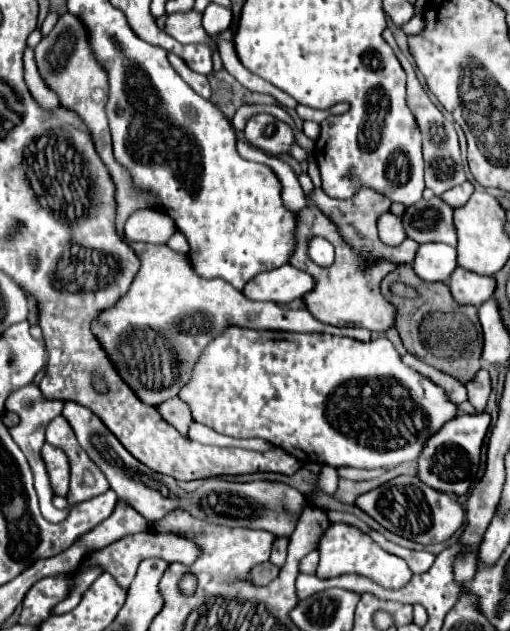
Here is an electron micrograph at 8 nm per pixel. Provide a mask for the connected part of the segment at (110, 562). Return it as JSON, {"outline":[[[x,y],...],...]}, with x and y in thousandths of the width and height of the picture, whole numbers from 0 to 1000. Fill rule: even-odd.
{"outline":[[[286,842],[286,845],[251,848],[251,851],[227,857],[227,861],[220,861],[220,864],[212,864],[212,867],[196,870],[196,873],[176,876],[176,883],[165,883],[165,886],[161,886],[157,899],[165,899],[165,902],[173,902],[173,899],[196,899],[196,902],[204,902],[208,908],[216,908],[220,914],[227,914],[227,924],[231,924],[239,933],[251,933],[255,924],[259,924],[259,918],[263,918],[263,911],[267,911],[271,892],[275,892],[278,886],[286,886],[286,883],[314,883],[314,886],[322,886],[322,889],[329,889],[329,892],[353,889],[353,892],[361,892],[361,895],[373,895],[373,892],[384,889],[388,870],[384,870],[384,864],[376,864],[376,857],[361,857],[357,851],[310,848],[310,845]]]}

